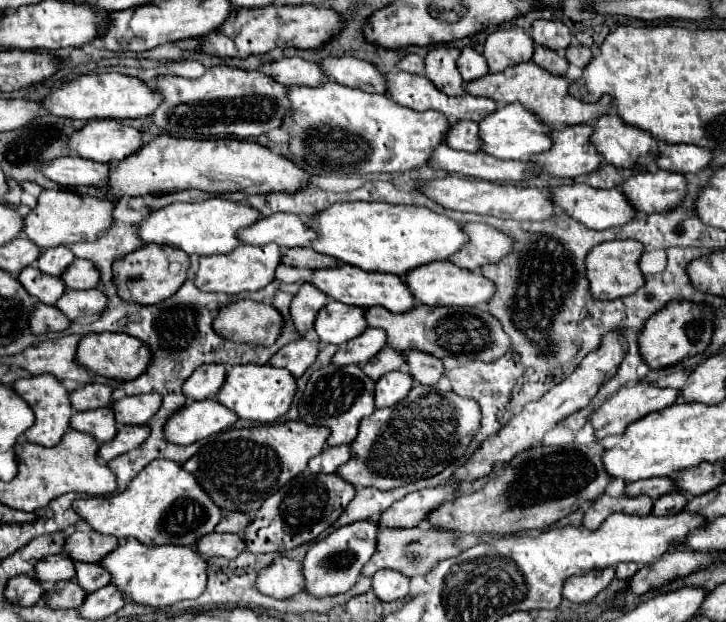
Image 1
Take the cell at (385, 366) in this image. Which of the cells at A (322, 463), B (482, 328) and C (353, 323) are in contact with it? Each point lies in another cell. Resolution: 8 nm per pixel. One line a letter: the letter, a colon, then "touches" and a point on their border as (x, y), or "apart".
A: apart
B: touches (394, 349)
C: apart

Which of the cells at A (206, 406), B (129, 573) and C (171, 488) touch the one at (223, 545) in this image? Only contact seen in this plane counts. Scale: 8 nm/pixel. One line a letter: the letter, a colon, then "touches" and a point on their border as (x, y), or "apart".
A: apart
B: touches (199, 553)
C: touches (202, 536)

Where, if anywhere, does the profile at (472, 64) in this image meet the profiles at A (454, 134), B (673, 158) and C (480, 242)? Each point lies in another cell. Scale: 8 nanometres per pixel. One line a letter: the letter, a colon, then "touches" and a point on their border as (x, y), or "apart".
A: apart
B: apart
C: apart

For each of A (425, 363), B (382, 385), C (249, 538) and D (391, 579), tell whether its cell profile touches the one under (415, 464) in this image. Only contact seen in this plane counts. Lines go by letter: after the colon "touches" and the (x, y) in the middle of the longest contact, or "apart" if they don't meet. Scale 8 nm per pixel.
A: touches (424, 385)
B: touches (399, 401)
C: touches (345, 481)
D: apart

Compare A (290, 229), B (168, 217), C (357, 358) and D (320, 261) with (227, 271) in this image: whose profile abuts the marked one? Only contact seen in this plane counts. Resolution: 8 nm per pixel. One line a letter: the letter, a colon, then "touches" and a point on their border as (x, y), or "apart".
A: touches (262, 245)
B: touches (221, 253)
C: apart
D: touches (280, 255)

